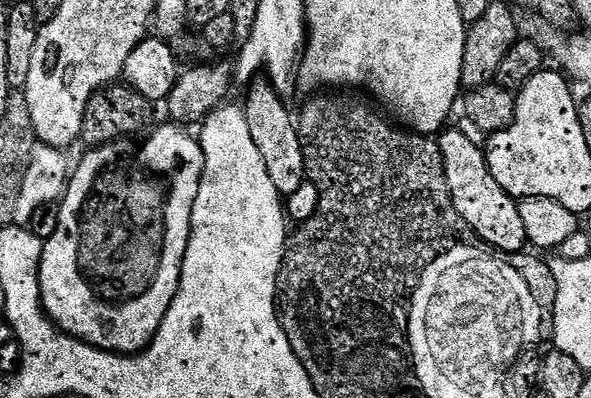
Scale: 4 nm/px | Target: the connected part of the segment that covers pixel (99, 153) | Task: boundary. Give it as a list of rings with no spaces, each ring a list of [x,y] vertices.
[[[165,124],[161,129],[153,128],[143,138],[145,141],[140,146],[136,146],[135,140],[132,139],[117,139],[106,145],[89,148],[88,154],[77,165],[75,162],[64,196],[59,202],[58,231],[54,231],[54,235],[50,235],[50,239],[44,242],[44,250],[40,256],[40,303],[44,306],[44,312],[48,314],[48,318],[66,335],[99,349],[105,349],[109,354],[131,355],[146,349],[154,339],[158,327],[162,327],[162,319],[166,319],[166,311],[170,311],[170,303],[174,303],[174,295],[180,286],[184,256],[192,230],[194,199],[198,199],[198,187],[204,170],[204,152],[199,140],[193,134],[191,137],[188,134],[190,132],[177,124]]]

